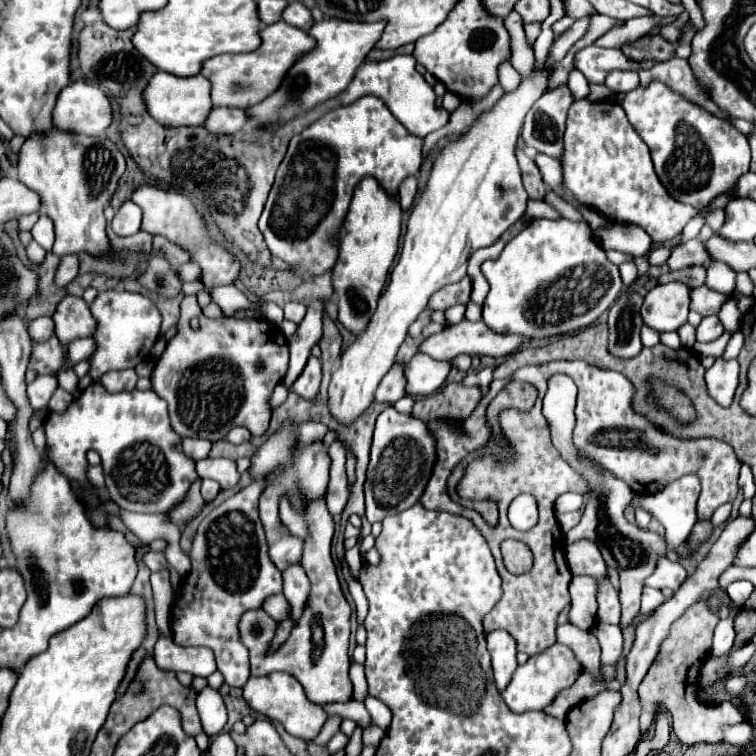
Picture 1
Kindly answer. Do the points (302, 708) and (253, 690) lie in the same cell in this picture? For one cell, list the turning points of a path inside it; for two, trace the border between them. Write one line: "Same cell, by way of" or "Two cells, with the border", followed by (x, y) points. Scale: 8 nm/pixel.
Same cell, by way of (278, 701)

